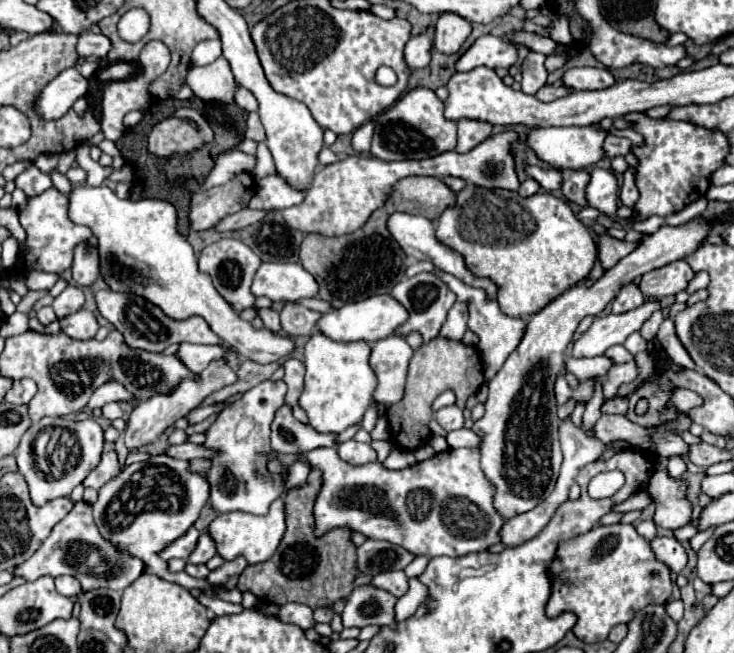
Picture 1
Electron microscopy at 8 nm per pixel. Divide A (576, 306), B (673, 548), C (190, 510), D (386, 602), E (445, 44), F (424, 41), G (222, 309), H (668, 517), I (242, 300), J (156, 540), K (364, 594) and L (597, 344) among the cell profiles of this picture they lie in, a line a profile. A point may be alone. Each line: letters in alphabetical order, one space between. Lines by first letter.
A
B
C J
D K
E
F
G
H
I
L

